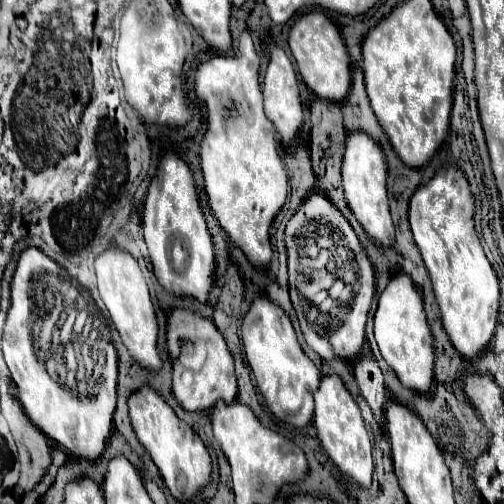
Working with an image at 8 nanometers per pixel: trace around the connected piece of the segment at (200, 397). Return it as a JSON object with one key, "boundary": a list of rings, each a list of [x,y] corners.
{"boundary":[[[175,307],[167,319],[167,349],[173,365],[173,395],[187,411],[211,409],[219,399],[237,399],[233,357],[215,323],[191,309]]]}

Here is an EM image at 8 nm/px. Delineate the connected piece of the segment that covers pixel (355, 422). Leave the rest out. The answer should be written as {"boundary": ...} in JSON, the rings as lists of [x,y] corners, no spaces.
{"boundary":[[[323,375],[319,389],[313,393],[315,399],[315,427],[321,445],[325,447],[331,461],[339,467],[341,473],[353,477],[359,485],[367,487],[373,475],[373,457],[371,457],[371,441],[365,431],[365,423],[359,411],[359,405],[351,397],[349,389],[341,381],[339,375]]]}

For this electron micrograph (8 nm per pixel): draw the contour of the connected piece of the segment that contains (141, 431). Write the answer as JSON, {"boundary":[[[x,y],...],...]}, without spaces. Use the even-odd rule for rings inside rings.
{"boundary":[[[141,387],[139,391],[133,391],[127,397],[127,405],[133,431],[139,443],[149,451],[169,491],[181,501],[191,499],[201,487],[207,485],[211,477],[211,457],[201,437],[185,421],[181,421],[171,405],[151,387]]]}

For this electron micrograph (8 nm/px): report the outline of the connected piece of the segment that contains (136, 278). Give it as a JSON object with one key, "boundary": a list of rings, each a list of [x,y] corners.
{"boundary":[[[109,247],[107,251],[95,257],[95,273],[97,273],[99,295],[123,339],[123,345],[129,349],[129,353],[135,357],[139,365],[147,369],[159,369],[161,367],[161,359],[157,353],[159,327],[157,327],[155,307],[151,303],[151,295],[137,259],[121,247]]]}

